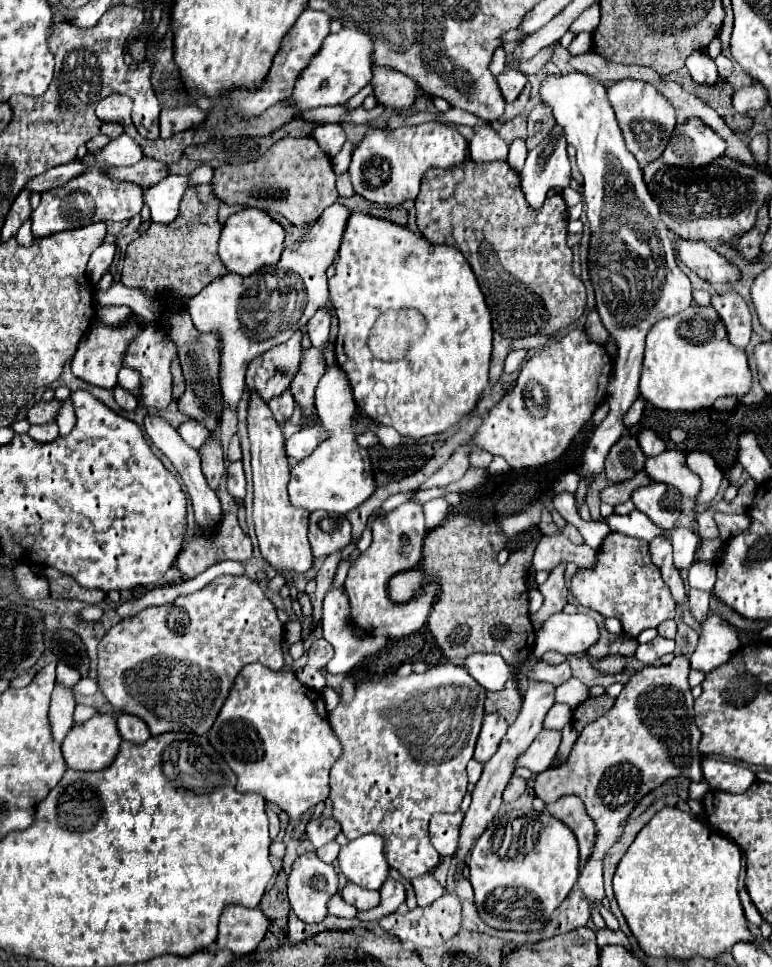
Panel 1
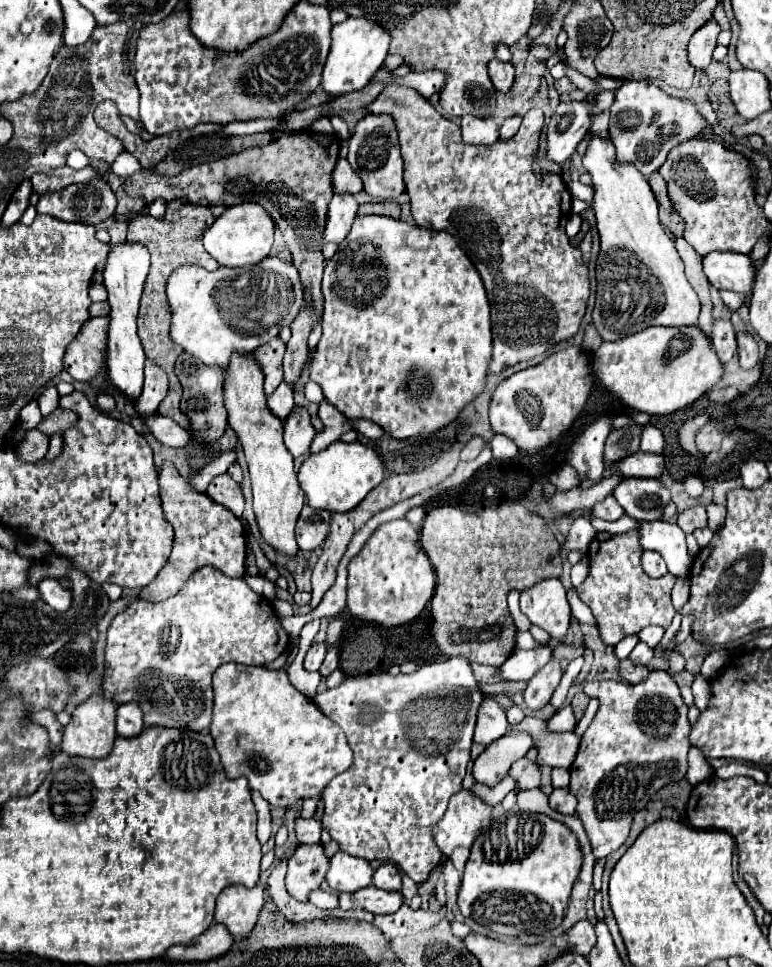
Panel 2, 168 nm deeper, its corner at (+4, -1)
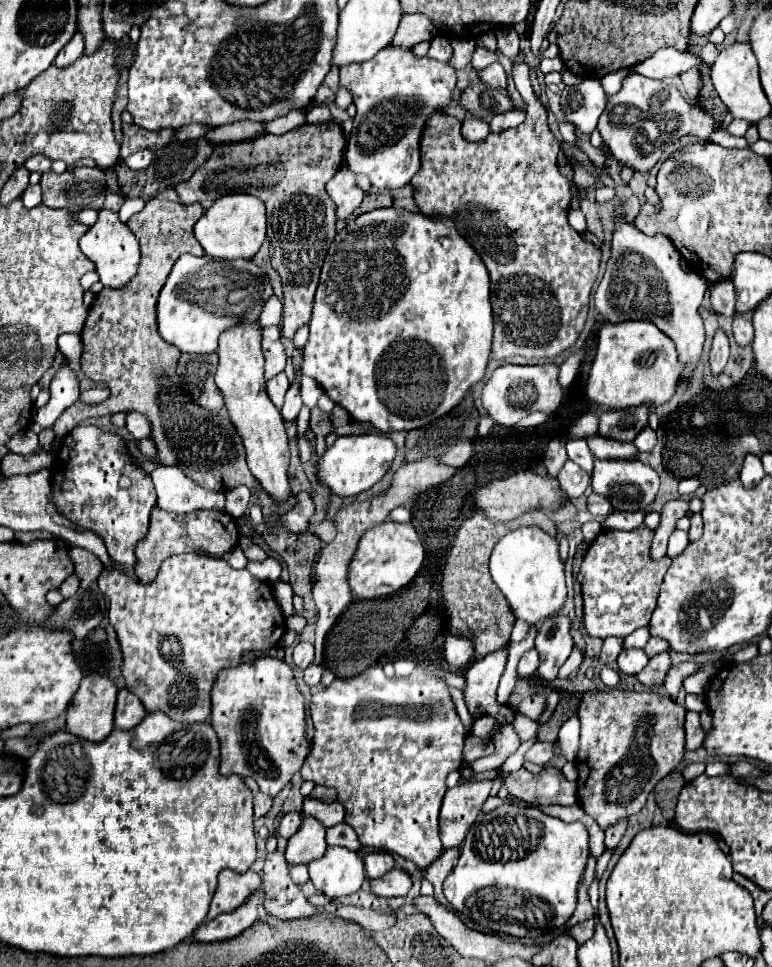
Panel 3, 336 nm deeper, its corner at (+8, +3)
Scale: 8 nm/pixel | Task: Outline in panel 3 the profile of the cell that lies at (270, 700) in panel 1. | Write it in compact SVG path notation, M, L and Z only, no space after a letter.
M258 657L254 663L240 663L238 667L222 669L212 687L212 727L220 739L220 773L252 777L262 793L276 797L292 777L302 769L302 763L312 751L312 741L308 741L306 731L306 705L298 691L294 673L288 663L272 657Z

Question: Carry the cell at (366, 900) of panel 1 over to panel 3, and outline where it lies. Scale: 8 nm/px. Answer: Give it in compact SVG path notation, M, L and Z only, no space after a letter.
M392 869L388 875L370 881L370 891L382 899L406 895L410 887L412 887L412 879L402 869Z

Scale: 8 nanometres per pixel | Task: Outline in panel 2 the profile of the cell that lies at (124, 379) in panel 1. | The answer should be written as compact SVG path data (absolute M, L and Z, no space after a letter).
M122 241L110 243L106 269L104 269L104 285L108 289L110 303L110 329L108 329L108 371L116 389L120 389L126 397L136 401L142 393L144 383L144 351L136 333L136 315L140 307L140 295L150 269L150 253L142 243Z

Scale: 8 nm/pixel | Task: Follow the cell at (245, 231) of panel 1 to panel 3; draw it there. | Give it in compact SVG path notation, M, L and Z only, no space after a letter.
M248 193L220 197L194 225L194 235L210 257L252 259L266 239L266 207L258 197Z

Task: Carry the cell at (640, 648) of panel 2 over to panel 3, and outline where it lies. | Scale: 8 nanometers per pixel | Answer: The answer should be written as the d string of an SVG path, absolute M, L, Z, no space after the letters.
M624 649L618 655L618 669L626 675L636 675L646 667L646 663L648 663L648 655L644 653L644 649Z

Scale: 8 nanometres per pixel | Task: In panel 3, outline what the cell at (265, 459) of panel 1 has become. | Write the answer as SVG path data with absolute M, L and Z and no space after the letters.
M240 323L224 331L224 335L220 335L218 357L220 361L216 371L216 387L224 397L224 405L230 413L232 425L242 437L248 467L252 475L258 479L260 487L272 497L272 501L276 505L282 505L292 497L292 489L288 481L290 447L288 447L282 415L266 395L266 379L262 375L264 357L260 349L260 325Z

